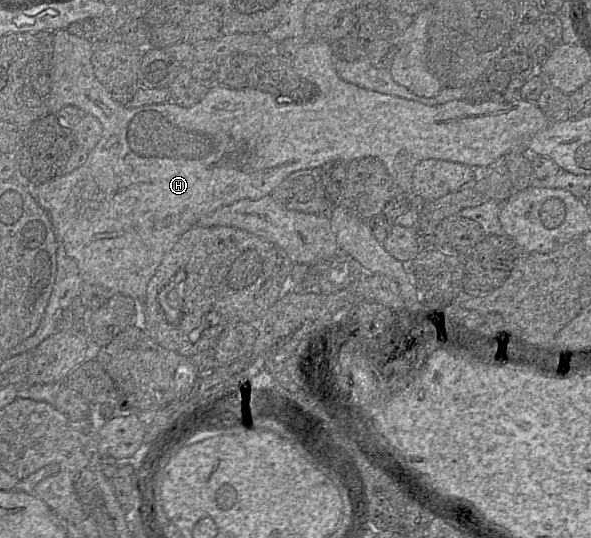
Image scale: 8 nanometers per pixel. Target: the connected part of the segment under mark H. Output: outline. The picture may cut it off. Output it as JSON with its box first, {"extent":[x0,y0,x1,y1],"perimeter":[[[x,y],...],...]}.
{"extent":[27,29,550,328],"perimeter":[[[67,29],[54,32],[51,91],[48,98],[48,108],[49,113],[57,114],[66,106],[75,106],[82,110],[84,115],[93,115],[102,124],[102,138],[89,152],[88,158],[82,166],[66,175],[56,177],[27,190],[31,192],[37,203],[49,215],[56,234],[57,248],[59,243],[62,243],[67,255],[75,259],[83,282],[92,285],[101,285],[113,292],[130,296],[134,300],[137,313],[137,323],[134,325],[140,328],[144,328],[144,302],[147,295],[148,283],[163,259],[180,237],[192,226],[197,225],[200,218],[220,207],[233,204],[243,199],[258,200],[266,195],[270,195],[288,176],[299,170],[321,168],[326,163],[336,160],[351,162],[362,157],[375,157],[385,165],[390,175],[399,185],[401,192],[411,196],[410,209],[397,218],[394,224],[403,227],[414,227],[416,222],[421,218],[423,202],[427,201],[413,193],[413,174],[419,162],[426,159],[439,159],[458,162],[476,170],[483,170],[506,154],[528,153],[529,140],[532,136],[550,125],[549,119],[542,112],[537,102],[525,99],[519,99],[512,103],[452,100],[431,106],[403,97],[371,91],[345,82],[340,78],[335,69],[335,56],[331,49],[331,42],[325,38],[303,42],[296,58],[293,60],[293,66],[295,72],[301,79],[301,85],[303,83],[302,81],[308,81],[316,85],[317,90],[313,93],[309,89],[305,90],[302,99],[296,96],[280,98],[280,101],[283,103],[276,101],[276,95],[261,91],[257,88],[234,89],[226,85],[214,85],[204,98],[192,107],[183,107],[174,100],[171,100],[162,104],[130,108],[115,101],[109,89],[97,79],[92,65],[92,55],[93,43],[85,36],[77,36],[70,33]]]}

